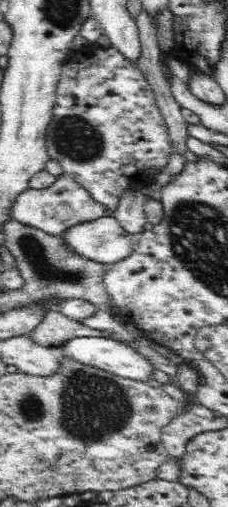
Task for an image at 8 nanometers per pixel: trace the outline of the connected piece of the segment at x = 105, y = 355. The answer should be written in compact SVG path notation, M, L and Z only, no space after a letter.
M74 337L63 343L57 353L63 359L130 380L145 381L155 369L136 349L109 337Z

